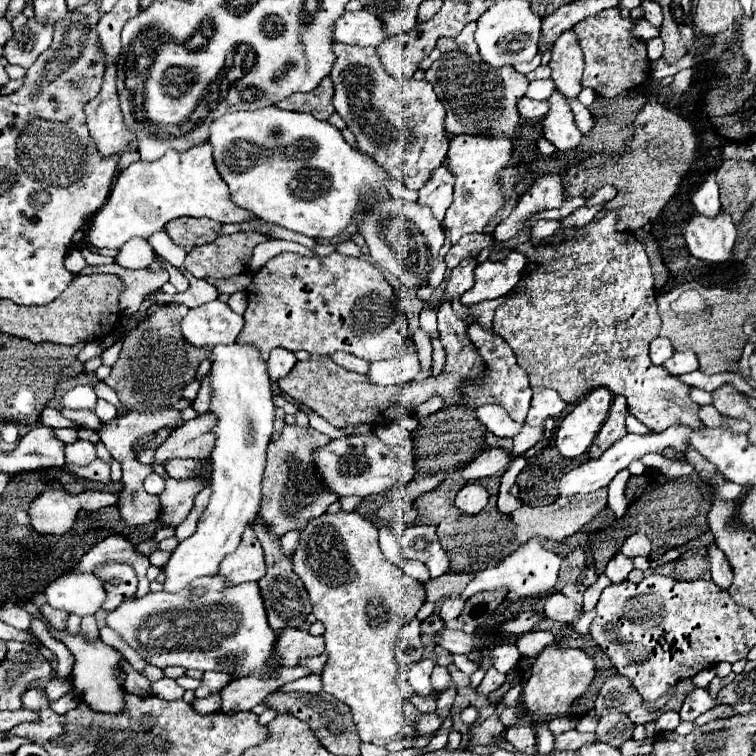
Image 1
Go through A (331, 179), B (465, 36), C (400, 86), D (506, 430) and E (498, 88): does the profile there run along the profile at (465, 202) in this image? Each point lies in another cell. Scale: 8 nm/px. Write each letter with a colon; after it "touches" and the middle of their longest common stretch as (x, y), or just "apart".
A: apart
B: apart
C: touches (447, 150)
D: apart
E: touches (483, 136)

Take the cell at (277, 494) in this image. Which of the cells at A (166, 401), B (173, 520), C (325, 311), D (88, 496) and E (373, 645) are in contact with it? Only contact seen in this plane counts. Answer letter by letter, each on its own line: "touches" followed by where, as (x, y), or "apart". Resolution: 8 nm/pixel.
A: apart
B: apart
C: apart
D: apart
E: touches (311, 519)

